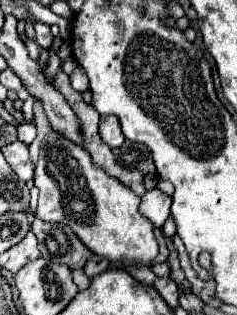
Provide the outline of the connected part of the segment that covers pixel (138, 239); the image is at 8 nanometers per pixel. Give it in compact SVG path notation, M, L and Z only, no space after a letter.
M50 133L46 137L46 145L40 149L40 159L34 173L34 185L40 189L36 217L40 217L46 223L68 225L94 255L108 259L112 265L124 263L130 267L152 267L152 263L156 261L158 241L154 237L154 225L138 213L140 197L128 191L120 181L108 177L102 169L92 165L90 155L80 145L60 137L58 133Z

